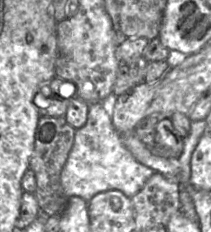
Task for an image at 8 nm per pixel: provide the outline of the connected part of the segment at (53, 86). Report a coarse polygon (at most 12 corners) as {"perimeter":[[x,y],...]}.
{"perimeter":[[55,76],[34,97],[40,116],[65,116],[76,86]]}

